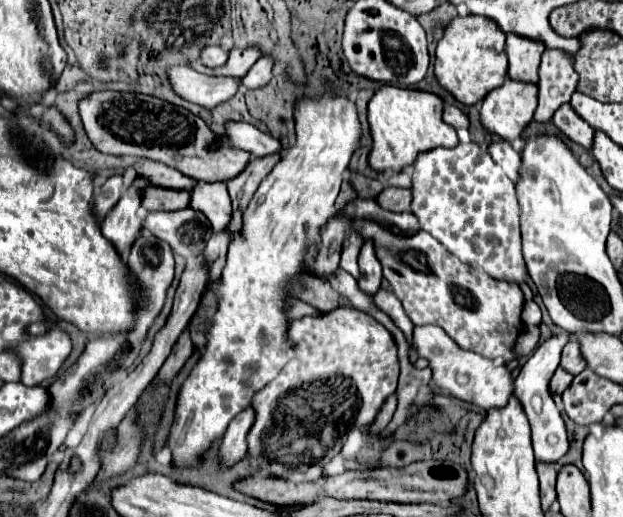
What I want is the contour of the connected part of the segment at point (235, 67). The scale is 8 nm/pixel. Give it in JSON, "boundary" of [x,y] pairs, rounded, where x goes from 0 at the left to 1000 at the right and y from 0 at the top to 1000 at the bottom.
{"boundary":[[[398,87],[398,95],[372,95],[369,99],[369,114],[360,130],[350,133],[334,133],[327,130],[321,118],[311,118],[308,130],[321,141],[337,141],[337,145],[369,145],[369,149],[392,149],[392,141],[398,141],[398,133],[417,114],[417,95],[411,95],[411,87]]]}

